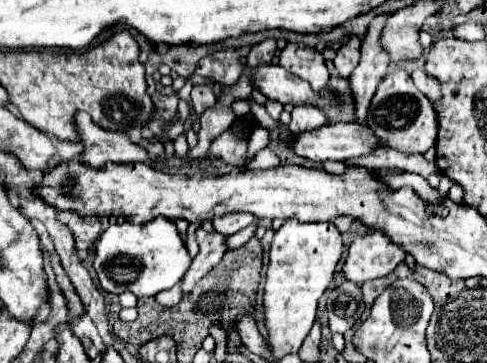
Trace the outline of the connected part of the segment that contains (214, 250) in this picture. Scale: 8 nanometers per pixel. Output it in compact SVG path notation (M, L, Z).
M203 228L197 230L197 242L199 242L199 254L191 262L191 268L185 272L183 290L189 292L211 268L215 268L223 254L227 252L227 236L217 232L205 232Z

